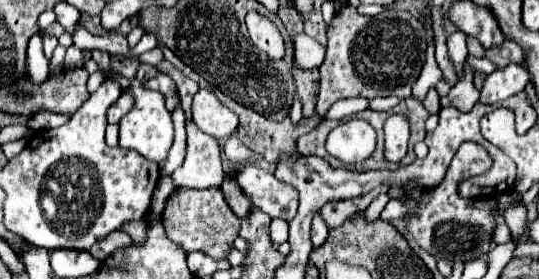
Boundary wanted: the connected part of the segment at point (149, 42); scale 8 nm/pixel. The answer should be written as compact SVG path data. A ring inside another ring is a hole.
M145 33L138 44L130 51L132 57L139 57L142 53L156 47L157 39L153 33Z

